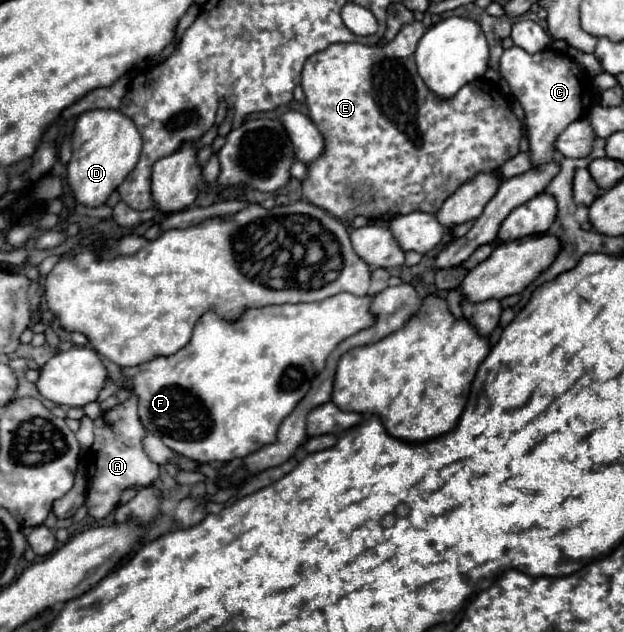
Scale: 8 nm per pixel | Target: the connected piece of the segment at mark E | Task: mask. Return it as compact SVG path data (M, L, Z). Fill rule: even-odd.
M414 21L410 25L404 25L400 29L400 33L396 35L396 39L386 43L386 45L368 47L368 45L362 45L362 43L334 43L326 51L314 53L304 63L304 69L302 69L302 89L306 93L306 105L308 105L308 111L310 111L310 119L312 119L312 123L320 129L320 133L326 139L324 155L316 163L308 165L308 177L306 177L306 181L302 181L302 193L304 193L304 197L312 205L322 207L324 211L328 211L330 215L334 215L338 219L350 219L350 221L356 215L364 215L368 219L380 219L380 217L388 217L394 211L400 213L400 215L406 215L406 213L412 213L412 211L436 213L442 207L442 203L460 185L472 181L478 173L496 171L498 167L502 167L508 159L512 159L518 153L518 143L522 139L520 121L514 117L510 105L506 103L506 99L498 93L498 89L492 83L488 83L486 79L484 81L468 83L466 87L462 87L462 91L458 91L458 95L454 95L454 99L434 99L434 95L430 95L430 91L426 91L426 85L420 79L420 75L416 71L416 63L414 63L416 45L418 45L418 41L422 39L424 33L426 33L424 25L420 21Z

